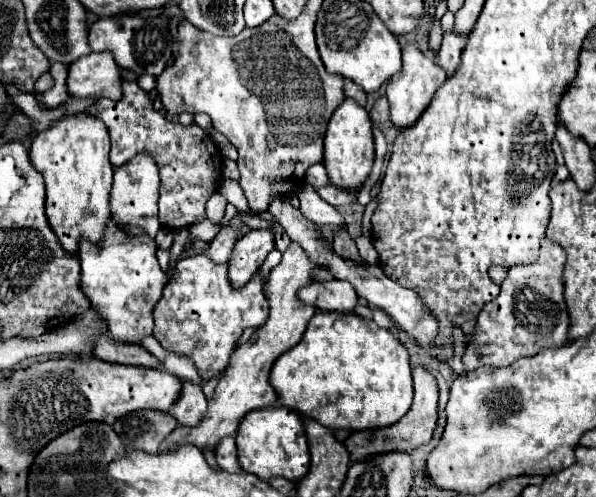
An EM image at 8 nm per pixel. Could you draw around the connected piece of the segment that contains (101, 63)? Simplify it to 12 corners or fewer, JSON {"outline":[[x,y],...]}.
{"outline":[[90,52],[70,64],[68,94],[122,98],[112,52]]}

